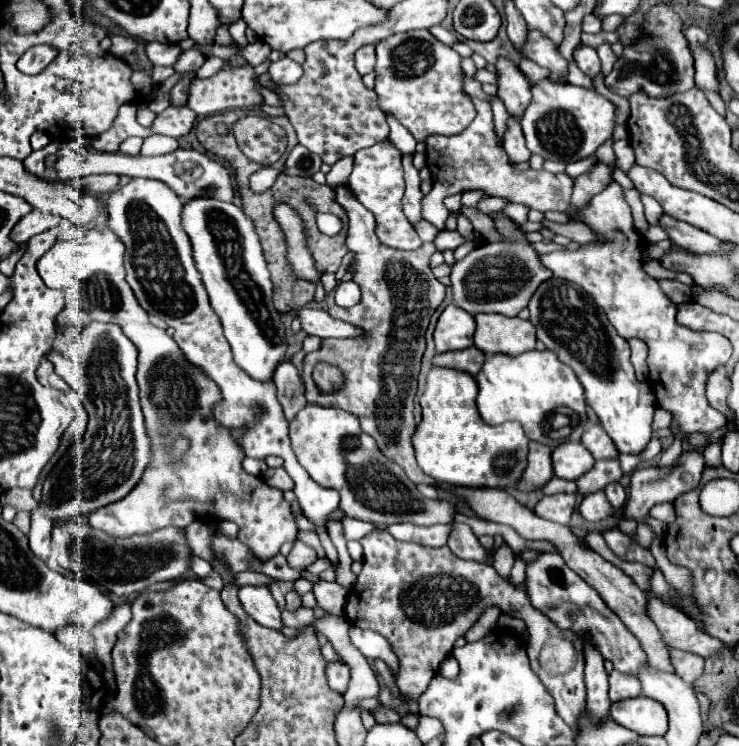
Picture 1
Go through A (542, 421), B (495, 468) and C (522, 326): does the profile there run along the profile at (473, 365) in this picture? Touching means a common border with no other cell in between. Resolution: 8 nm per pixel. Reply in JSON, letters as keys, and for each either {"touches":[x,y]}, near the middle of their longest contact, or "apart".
{"A":{"touches":[481,366]},"B":{"touches":[455,368]},"C":{"touches":[480,350]}}

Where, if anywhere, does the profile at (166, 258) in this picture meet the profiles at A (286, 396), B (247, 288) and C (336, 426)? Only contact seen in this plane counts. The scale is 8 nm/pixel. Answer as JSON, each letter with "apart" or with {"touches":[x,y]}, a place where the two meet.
{"A":{"touches":[279,400]},"B":{"touches":[210,303]},"C":{"touches":[306,470]}}

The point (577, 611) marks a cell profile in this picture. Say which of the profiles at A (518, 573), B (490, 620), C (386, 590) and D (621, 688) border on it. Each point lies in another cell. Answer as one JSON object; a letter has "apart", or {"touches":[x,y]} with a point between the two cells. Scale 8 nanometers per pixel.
{"A":{"touches":[525,574]},"B":"apart","C":{"touches":[540,609]},"D":{"touches":[626,673]}}

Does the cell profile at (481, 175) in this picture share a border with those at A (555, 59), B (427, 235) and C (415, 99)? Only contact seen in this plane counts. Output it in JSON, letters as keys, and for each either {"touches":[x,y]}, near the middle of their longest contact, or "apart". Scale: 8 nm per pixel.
{"A":"apart","B":{"touches":[431,223]},"C":{"touches":[463,130]}}

